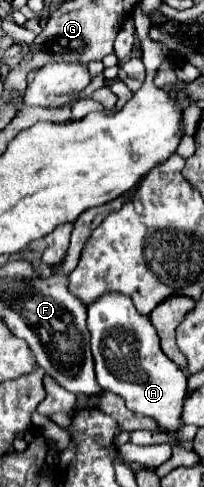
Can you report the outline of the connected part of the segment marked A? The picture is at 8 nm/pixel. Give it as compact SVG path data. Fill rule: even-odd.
M107 292L87 306L87 328L91 332L99 386L121 396L129 410L155 418L163 430L175 434L183 426L181 414L187 396L187 376L161 352L159 336L149 316L141 316L129 296Z

